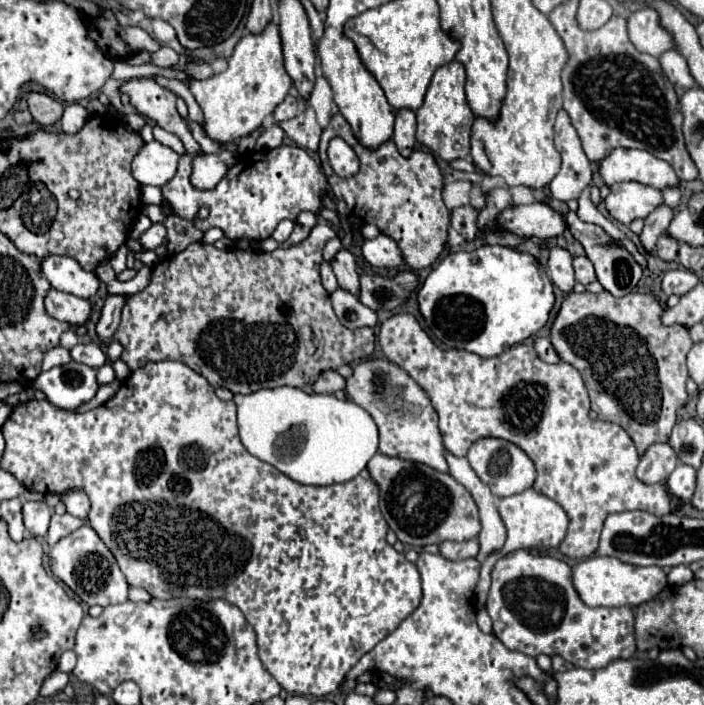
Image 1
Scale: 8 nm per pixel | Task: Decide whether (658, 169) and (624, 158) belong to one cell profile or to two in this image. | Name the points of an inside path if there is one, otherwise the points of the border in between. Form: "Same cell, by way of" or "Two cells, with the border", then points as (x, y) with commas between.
Same cell, by way of (641, 165)

